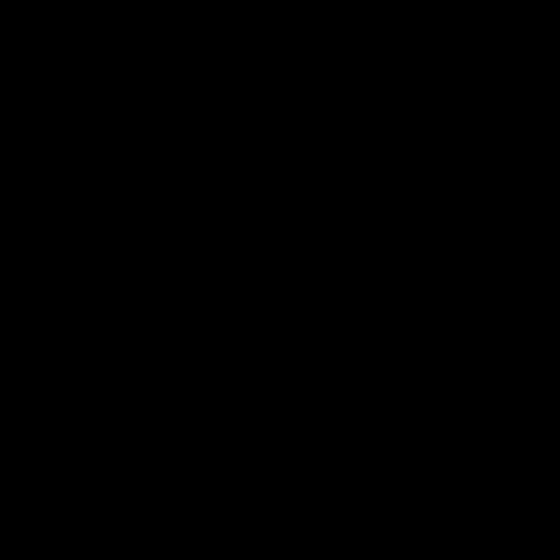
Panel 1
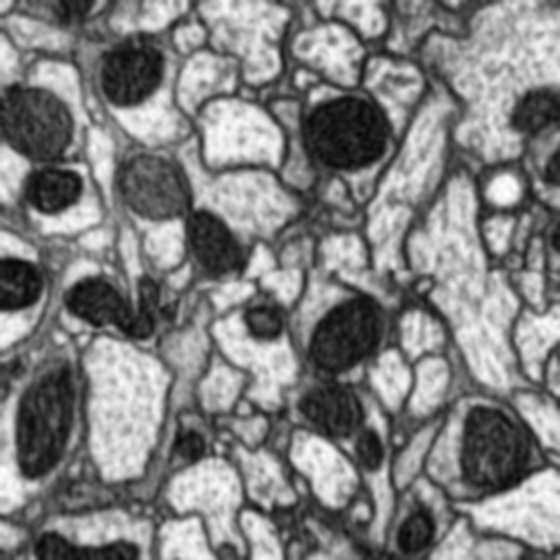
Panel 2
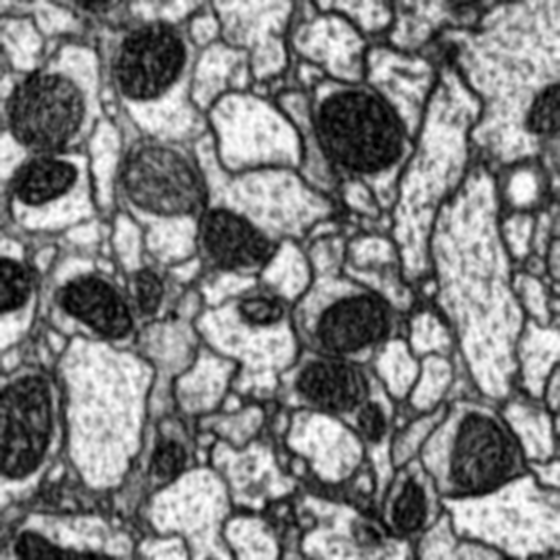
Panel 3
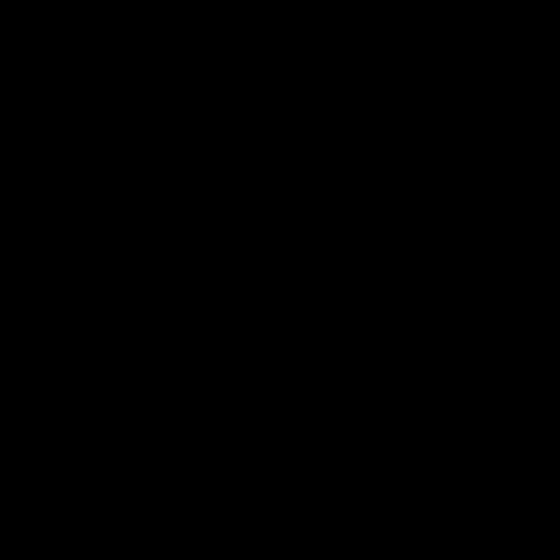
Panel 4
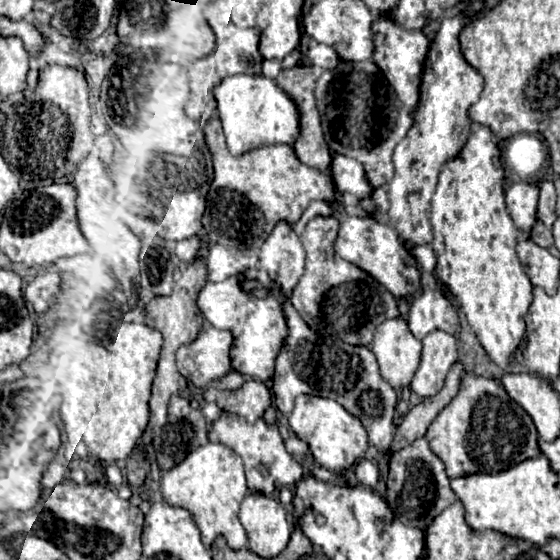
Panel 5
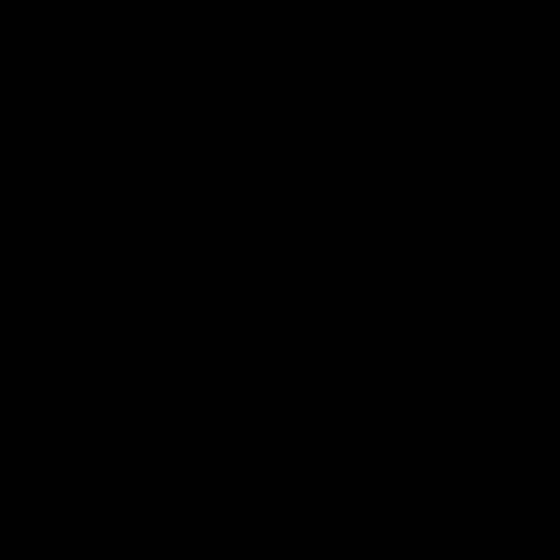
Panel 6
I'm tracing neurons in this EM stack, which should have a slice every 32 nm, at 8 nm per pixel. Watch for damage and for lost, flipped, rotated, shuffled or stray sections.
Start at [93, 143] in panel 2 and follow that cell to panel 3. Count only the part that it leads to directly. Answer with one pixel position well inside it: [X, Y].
[105, 145]

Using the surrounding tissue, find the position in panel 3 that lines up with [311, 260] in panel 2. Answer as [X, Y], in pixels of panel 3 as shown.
[341, 254]

